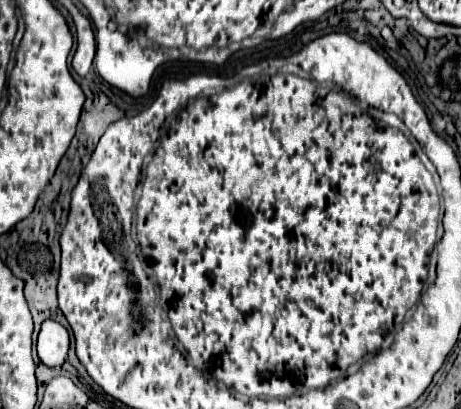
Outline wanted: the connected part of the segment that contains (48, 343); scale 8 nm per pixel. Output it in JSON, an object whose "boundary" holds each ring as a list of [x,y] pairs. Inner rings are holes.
{"boundary":[[[45,320],[37,340],[39,360],[49,368],[61,368],[69,352],[69,332],[55,320]]]}

